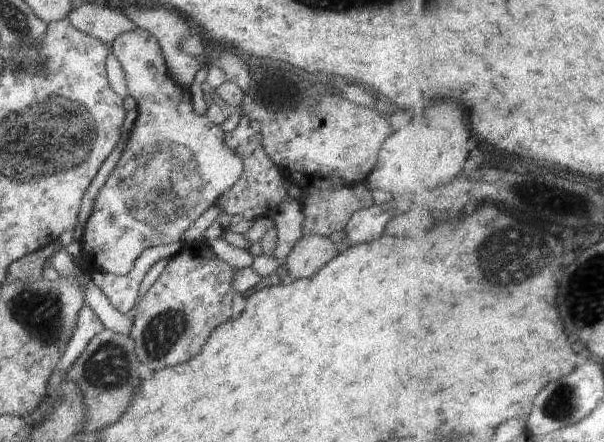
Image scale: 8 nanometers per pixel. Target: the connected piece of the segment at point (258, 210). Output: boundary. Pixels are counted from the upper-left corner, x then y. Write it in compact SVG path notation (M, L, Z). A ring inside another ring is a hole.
M240 115L235 128L224 130L223 140L243 161L244 171L239 180L217 199L216 204L219 208L223 208L221 212L231 215L236 220L259 217L271 219L274 214L277 214L277 206L287 193L283 187L285 177L262 147L259 122L251 120L247 115Z

